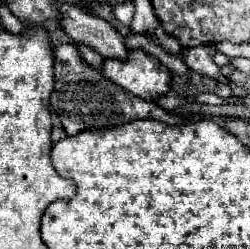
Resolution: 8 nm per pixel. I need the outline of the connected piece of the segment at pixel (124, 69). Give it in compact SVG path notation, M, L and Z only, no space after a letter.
M142 48L130 50L124 60L106 60L102 64L102 72L114 84L130 90L144 100L154 100L166 94L172 80L172 72L158 58L146 54Z

